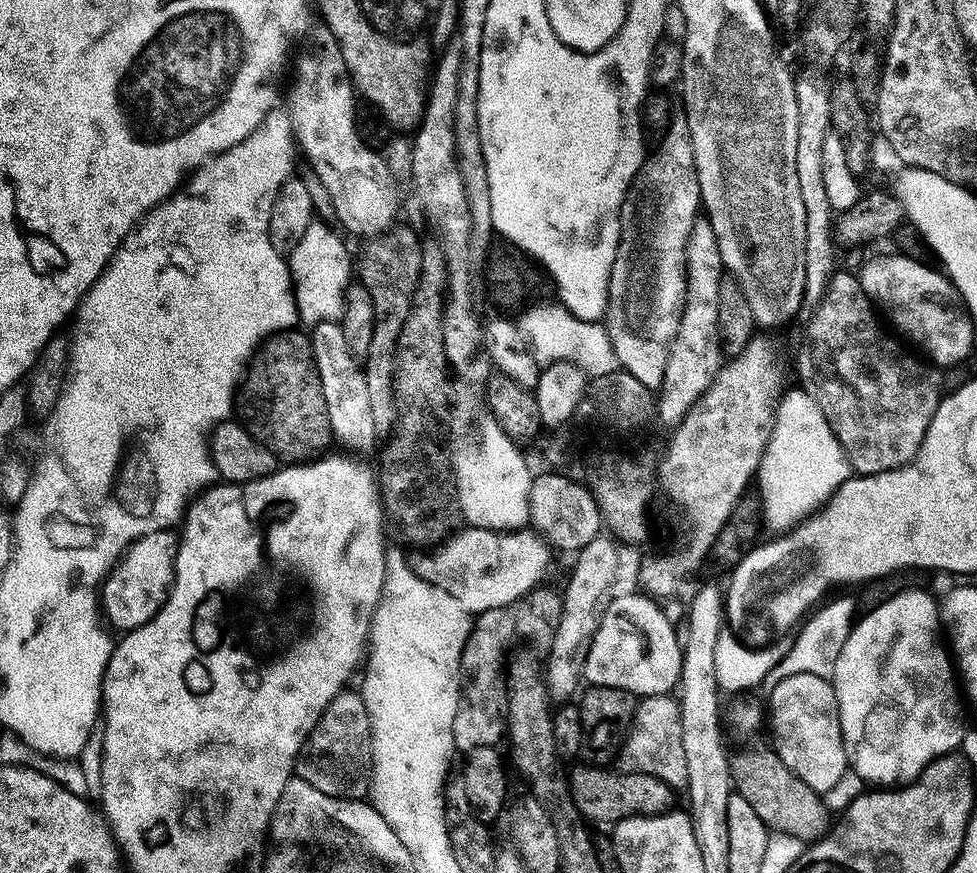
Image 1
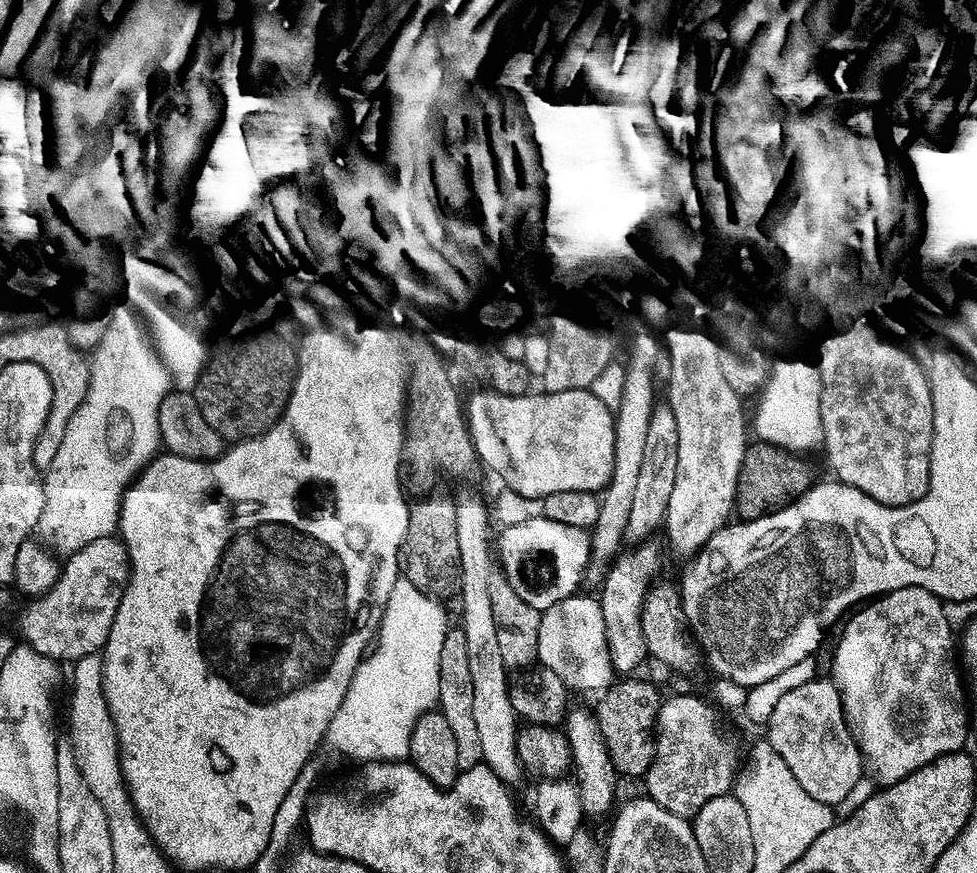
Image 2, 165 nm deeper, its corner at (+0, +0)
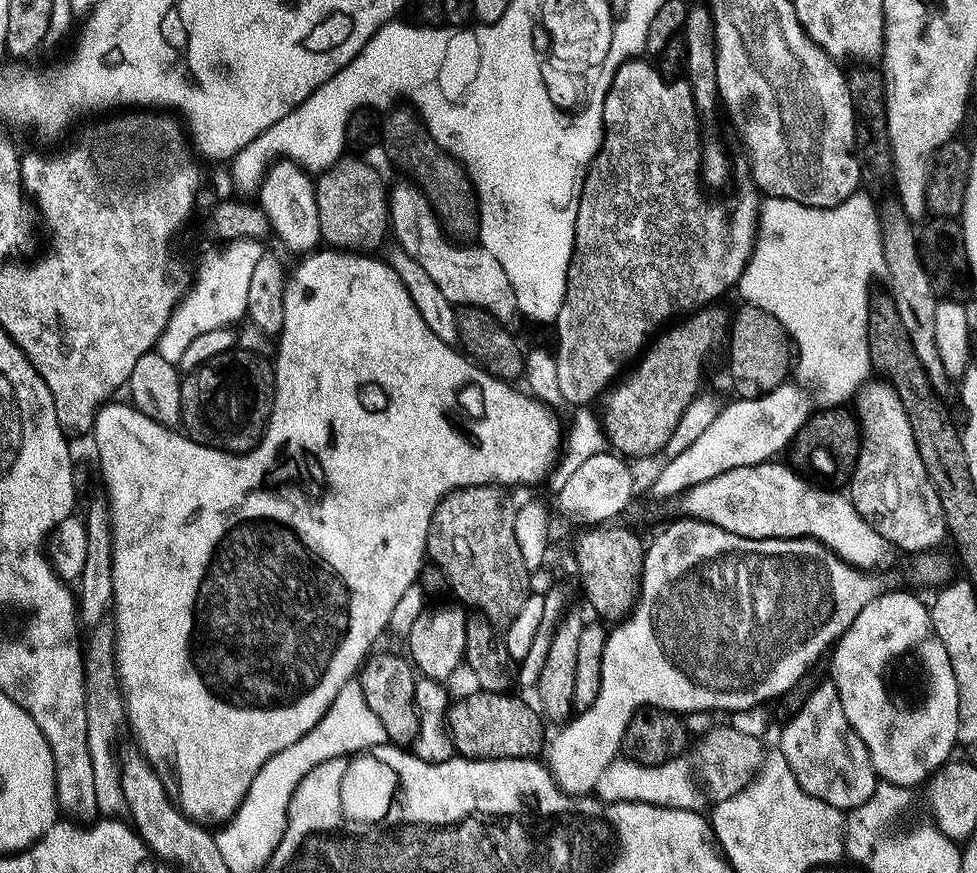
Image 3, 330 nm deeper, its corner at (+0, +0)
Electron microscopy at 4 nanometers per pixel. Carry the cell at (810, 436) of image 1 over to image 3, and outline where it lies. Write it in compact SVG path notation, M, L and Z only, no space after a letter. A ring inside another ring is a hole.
M857 190L854 194L850 194L850 198L846 198L841 204L838 206L834 206L833 208L811 208L810 206L806 206L805 204L799 204L798 202L794 202L793 200L787 200L786 198L778 198L777 196L770 196L760 201L760 219L756 222L756 245L752 247L752 253L750 254L750 258L748 259L748 265L744 270L742 270L742 278L740 279L738 285L738 293L740 292L740 296L745 305L752 305L754 307L760 307L762 310L766 312L766 314L770 314L774 319L781 324L785 333L794 341L796 339L796 348L794 344L794 352L796 352L800 357L796 360L796 376L795 379L799 381L801 385L810 393L811 399L813 401L817 400L817 405L820 408L838 408L844 405L847 405L849 401L853 399L853 396L856 393L856 389L860 387L861 384L864 383L865 380L869 379L870 376L870 365L868 362L868 302L870 299L870 291L868 292L868 283L871 282L872 276L880 276L884 270L884 251L882 250L882 238L880 237L880 217L878 215L877 205L874 203L872 205L873 197L869 195L867 191Z

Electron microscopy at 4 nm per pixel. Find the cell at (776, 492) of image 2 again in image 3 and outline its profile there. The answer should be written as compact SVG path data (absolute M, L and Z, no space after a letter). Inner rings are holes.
M844 406L820 408L809 415L807 422L801 426L798 434L788 445L786 460L795 471L811 474L817 485L840 486L836 484L847 485L851 481L859 453L860 424L856 421L855 411ZM808 472L813 472L813 474Z

